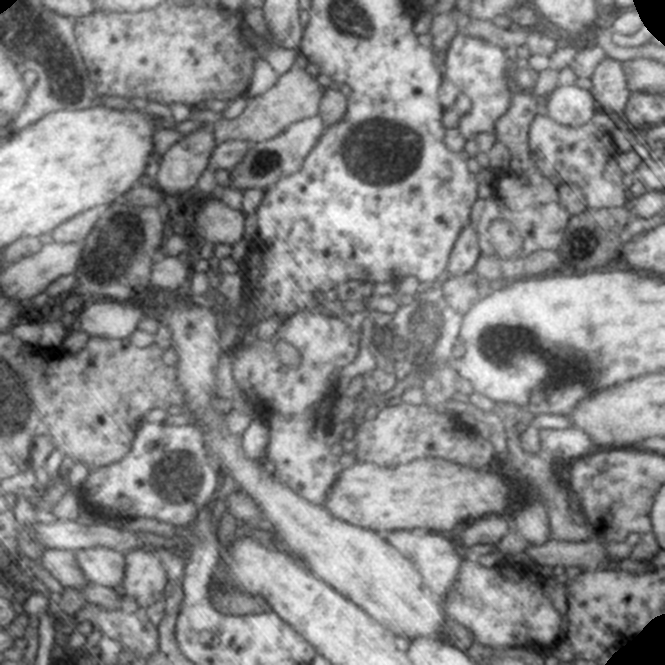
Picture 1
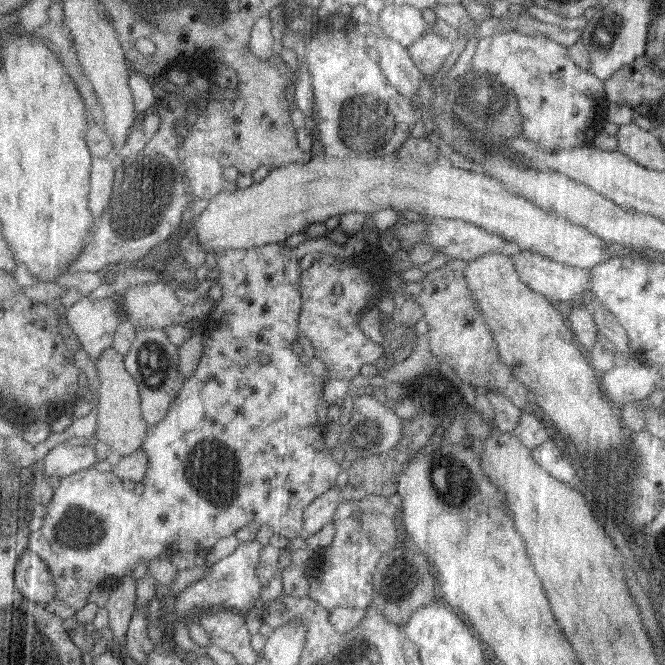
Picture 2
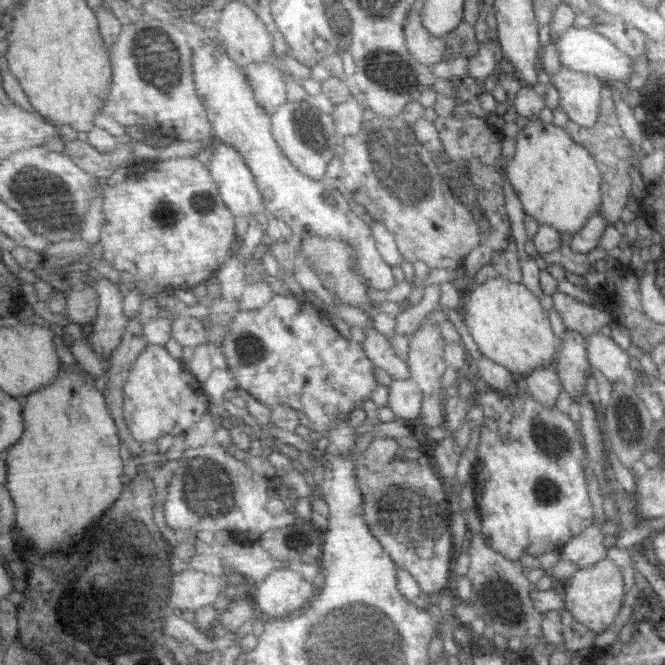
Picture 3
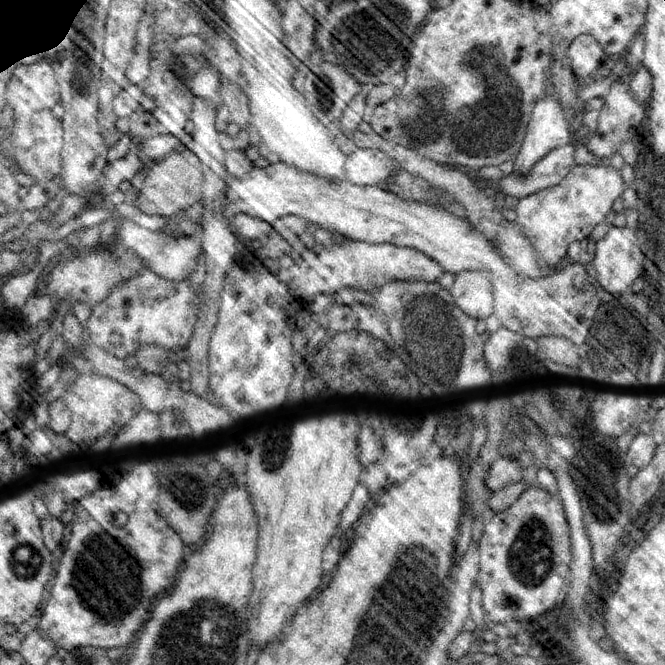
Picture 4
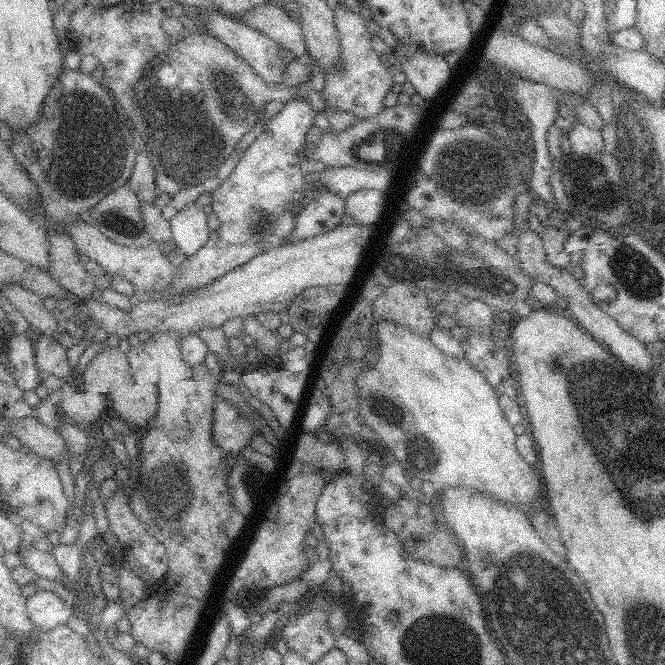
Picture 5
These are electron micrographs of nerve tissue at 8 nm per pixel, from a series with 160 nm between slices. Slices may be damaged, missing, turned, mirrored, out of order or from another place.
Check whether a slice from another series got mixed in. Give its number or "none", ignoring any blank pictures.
3

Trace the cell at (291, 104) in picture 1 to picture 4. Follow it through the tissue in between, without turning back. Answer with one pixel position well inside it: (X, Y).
(177, 185)

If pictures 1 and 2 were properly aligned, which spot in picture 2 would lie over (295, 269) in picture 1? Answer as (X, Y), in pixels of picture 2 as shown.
(260, 338)

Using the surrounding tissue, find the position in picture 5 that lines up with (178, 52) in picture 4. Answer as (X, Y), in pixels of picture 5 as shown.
(2, 320)

